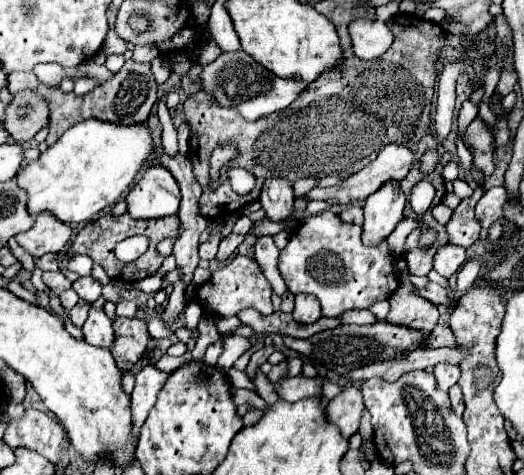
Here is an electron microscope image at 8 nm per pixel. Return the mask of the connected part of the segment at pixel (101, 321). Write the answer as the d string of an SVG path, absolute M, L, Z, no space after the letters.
M90 304L88 318L82 326L84 340L92 346L112 346L114 340L114 330L112 330L112 320L106 316L104 308L96 308Z

